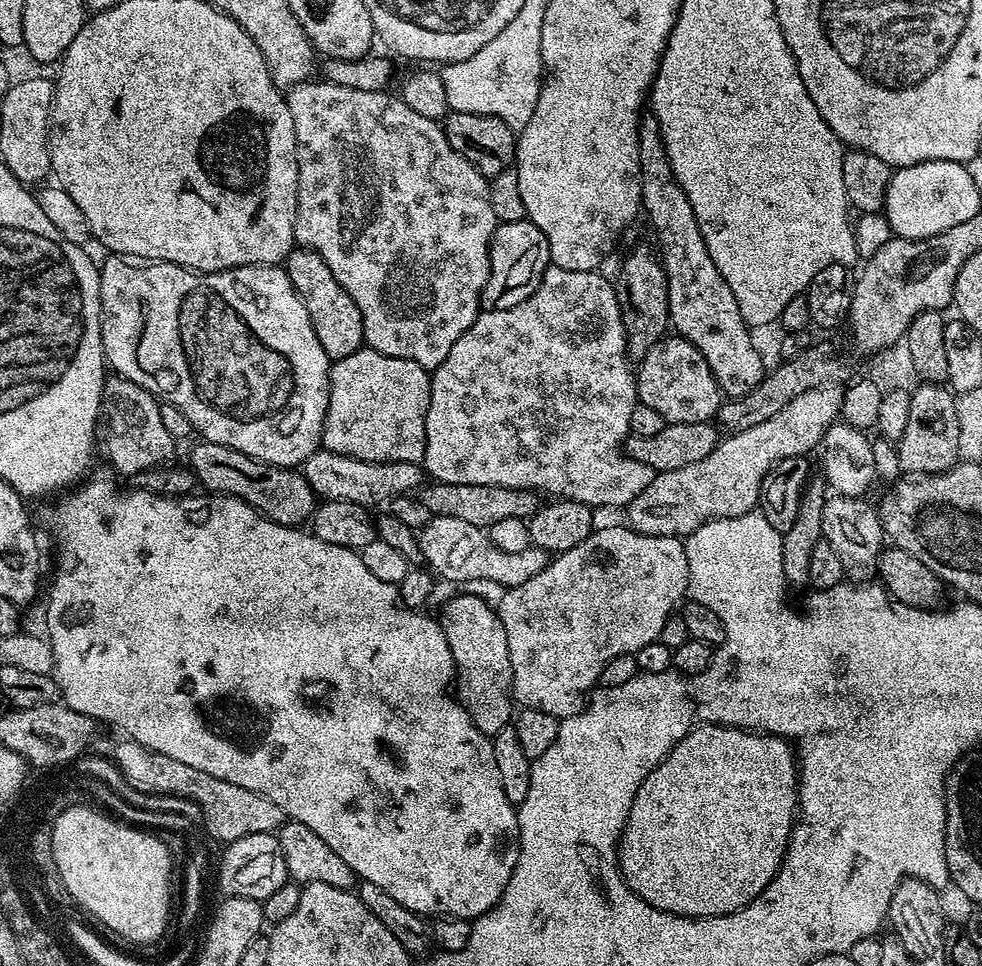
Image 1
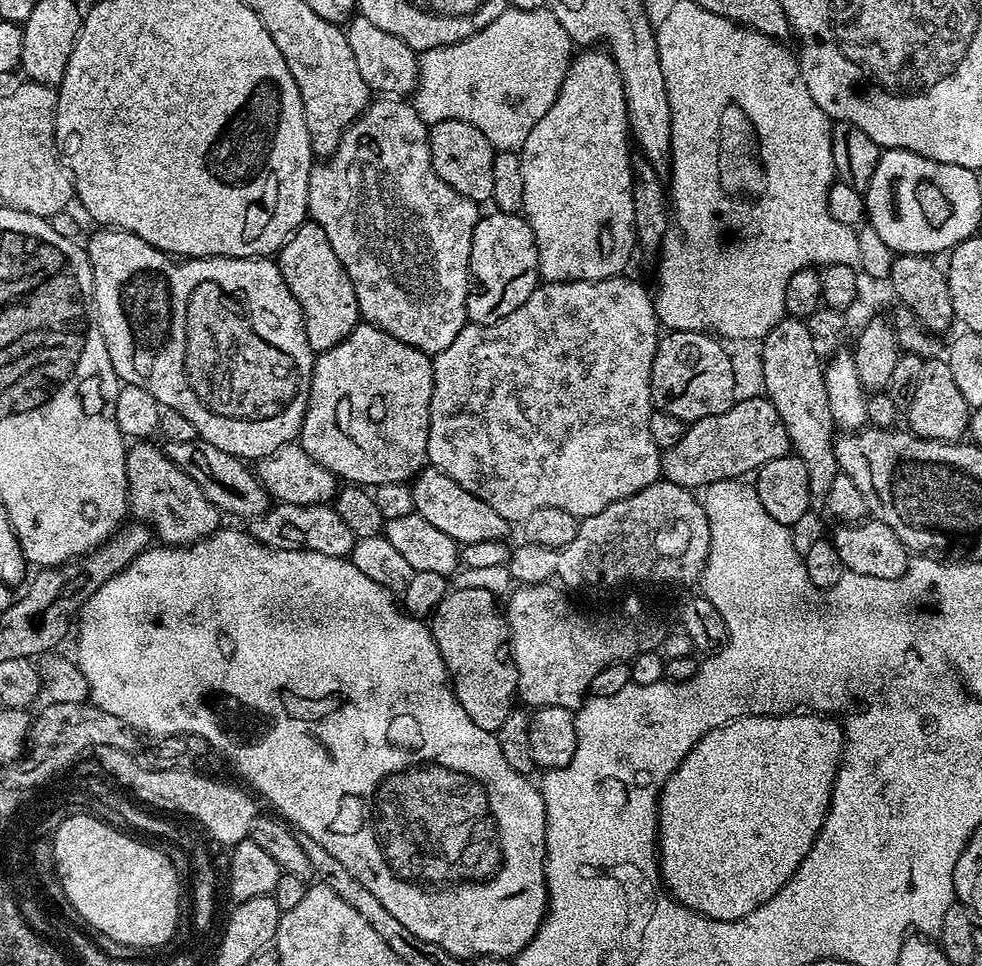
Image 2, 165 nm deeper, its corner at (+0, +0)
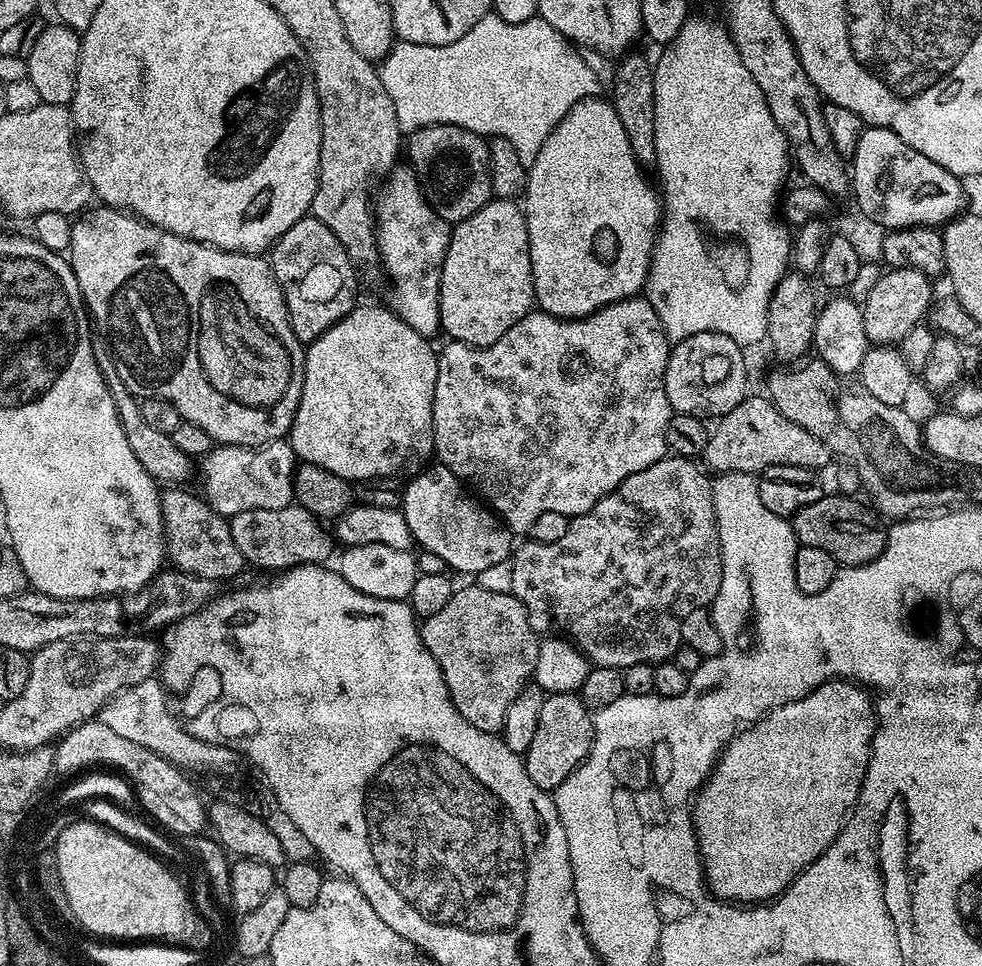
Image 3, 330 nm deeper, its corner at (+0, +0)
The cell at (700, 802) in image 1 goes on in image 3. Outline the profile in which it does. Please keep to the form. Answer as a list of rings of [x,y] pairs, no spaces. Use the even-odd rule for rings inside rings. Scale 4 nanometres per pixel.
[[[848,678],[828,680],[818,686],[806,698],[798,698],[773,712],[765,714],[743,730],[737,731],[736,736],[728,743],[720,754],[711,776],[704,781],[694,800],[692,824],[696,827],[696,844],[700,848],[700,858],[704,861],[704,878],[709,892],[718,900],[727,900],[741,906],[755,906],[771,902],[782,895],[816,859],[828,849],[844,829],[844,822],[852,815],[860,799],[860,791],[866,778],[868,763],[872,757],[872,739],[876,733],[878,717],[874,696],[867,687],[861,686]]]

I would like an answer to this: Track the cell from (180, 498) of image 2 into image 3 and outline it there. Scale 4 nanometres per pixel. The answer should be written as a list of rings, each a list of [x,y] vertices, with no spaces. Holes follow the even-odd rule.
[[[168,486],[160,493],[164,523],[164,547],[171,567],[198,578],[223,582],[246,568],[244,555],[234,546],[230,523],[218,515],[199,495],[183,492],[180,486]]]

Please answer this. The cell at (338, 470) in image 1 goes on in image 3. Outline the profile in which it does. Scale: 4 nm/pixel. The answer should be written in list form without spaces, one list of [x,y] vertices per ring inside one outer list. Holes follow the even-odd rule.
[[[287,439],[255,444],[253,448],[221,444],[199,461],[199,491],[203,500],[225,518],[242,514],[242,510],[282,510],[293,503],[292,476],[297,463],[298,457]]]

